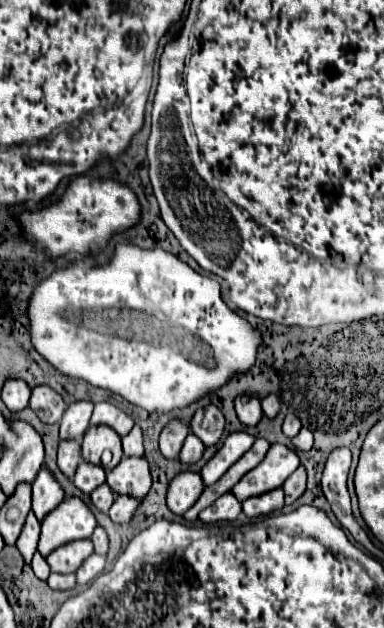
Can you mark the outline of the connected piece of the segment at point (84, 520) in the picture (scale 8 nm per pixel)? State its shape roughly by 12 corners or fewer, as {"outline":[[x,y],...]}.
{"outline":[[68,497],[42,523],[38,553],[90,539],[96,519]]}

